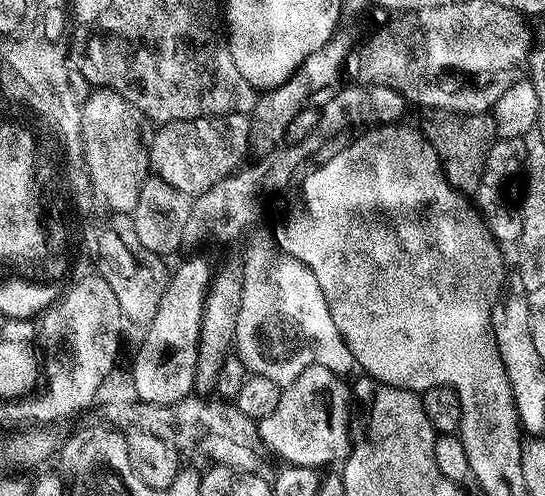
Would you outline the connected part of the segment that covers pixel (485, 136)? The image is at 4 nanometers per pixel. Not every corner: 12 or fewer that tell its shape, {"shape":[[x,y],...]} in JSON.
{"shape":[[436,108],[421,135],[460,194],[474,194],[496,139],[486,115]]}

